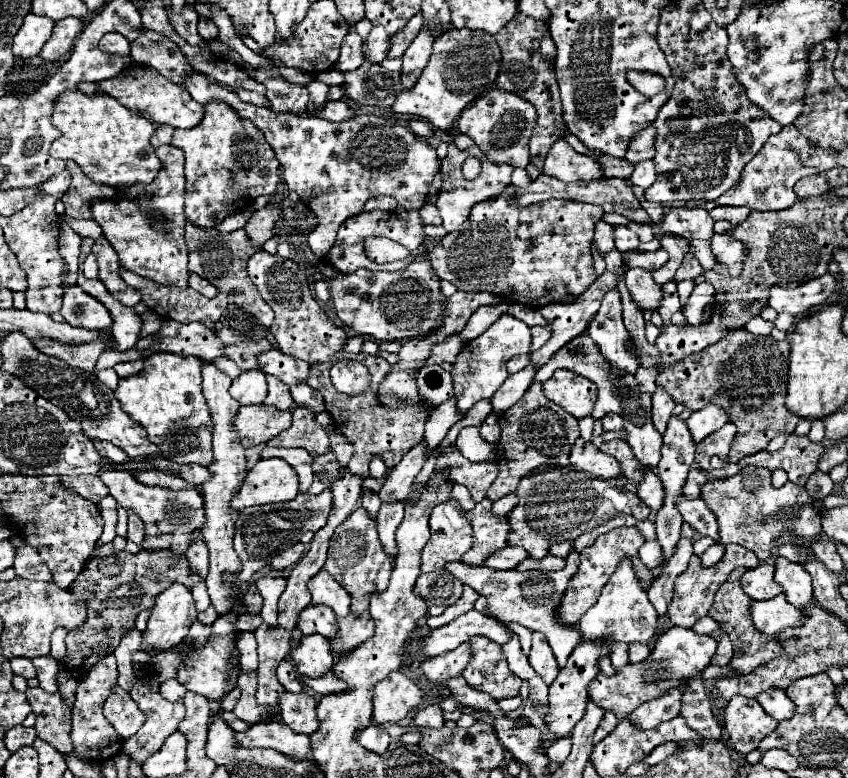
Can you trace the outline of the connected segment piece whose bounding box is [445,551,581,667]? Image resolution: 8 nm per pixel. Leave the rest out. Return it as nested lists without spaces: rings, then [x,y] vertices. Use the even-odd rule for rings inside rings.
[[[571,551],[565,561],[567,561],[567,565],[563,567],[563,571],[539,571],[539,569],[495,571],[495,569],[487,569],[487,567],[471,567],[463,561],[447,563],[445,569],[451,571],[459,581],[467,583],[477,593],[487,597],[489,615],[501,619],[503,623],[517,621],[531,631],[541,631],[547,637],[559,667],[565,667],[571,651],[581,641],[581,635],[579,635],[577,627],[563,627],[563,623],[555,621],[555,607],[559,607],[559,599],[563,597],[563,591],[567,589],[567,583],[571,581],[571,575],[575,575],[575,571],[579,569],[579,553]]]

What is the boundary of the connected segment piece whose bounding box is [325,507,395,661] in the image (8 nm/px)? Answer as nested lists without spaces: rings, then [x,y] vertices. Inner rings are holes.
[[[359,507],[355,509],[334,531],[330,540],[325,569],[349,591],[351,595],[351,613],[347,617],[347,639],[331,639],[331,649],[335,653],[335,661],[339,655],[351,651],[359,643],[367,641],[373,635],[373,627],[369,627],[369,597],[373,591],[387,589],[391,571],[395,567],[395,557],[389,557],[383,551],[383,543],[379,543],[377,521],[369,517],[369,513]]]

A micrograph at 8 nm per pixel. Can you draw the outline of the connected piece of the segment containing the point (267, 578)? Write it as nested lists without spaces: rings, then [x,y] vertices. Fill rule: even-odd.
[[[263,575],[257,579],[257,589],[263,595],[263,609],[261,619],[267,625],[277,625],[277,601],[285,589],[285,577],[281,575]]]

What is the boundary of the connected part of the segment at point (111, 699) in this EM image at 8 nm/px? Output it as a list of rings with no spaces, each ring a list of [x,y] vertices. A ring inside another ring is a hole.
[[[113,687],[111,695],[105,701],[103,713],[115,727],[115,731],[121,735],[121,739],[129,739],[145,723],[143,711],[139,711],[137,703],[121,687]]]

